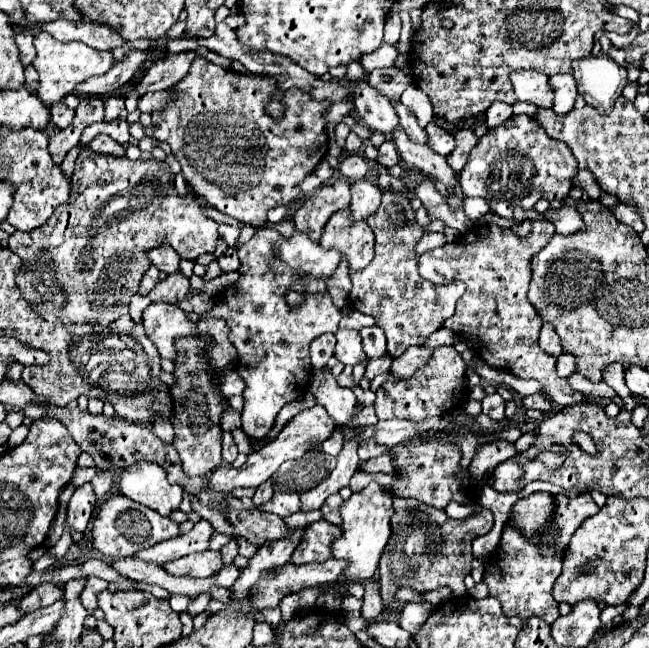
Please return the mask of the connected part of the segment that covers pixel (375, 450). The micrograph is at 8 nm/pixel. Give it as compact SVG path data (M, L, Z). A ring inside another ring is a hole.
M362 440L362 442L358 444L358 456L360 456L362 462L366 462L366 460L370 460L370 458L376 458L376 456L380 456L382 452L386 452L386 446L376 444L374 440Z

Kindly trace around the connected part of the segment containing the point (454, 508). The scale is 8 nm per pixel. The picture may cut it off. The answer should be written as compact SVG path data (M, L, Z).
M451 501L446 507L445 512L450 518L462 520L469 517L472 514L473 510L472 506L467 505L467 512L465 512L464 505L460 505L454 501Z

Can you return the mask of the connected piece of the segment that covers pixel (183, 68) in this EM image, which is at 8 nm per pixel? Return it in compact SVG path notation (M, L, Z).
M198 48L192 52L180 52L180 54L168 54L156 62L152 62L152 66L146 70L142 82L138 84L138 94L146 94L146 92L156 92L156 90L164 90L170 88L174 84L178 84L190 70L194 58L206 58L212 64L218 64L222 68L228 68L232 62L212 50L206 48Z

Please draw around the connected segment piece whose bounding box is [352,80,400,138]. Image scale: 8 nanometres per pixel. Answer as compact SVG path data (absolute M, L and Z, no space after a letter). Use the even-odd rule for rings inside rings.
M366 80L358 82L352 94L356 94L354 98L356 112L368 124L370 130L382 132L386 138L390 138L392 132L400 128L394 106L382 94L376 94L376 90L372 90Z

